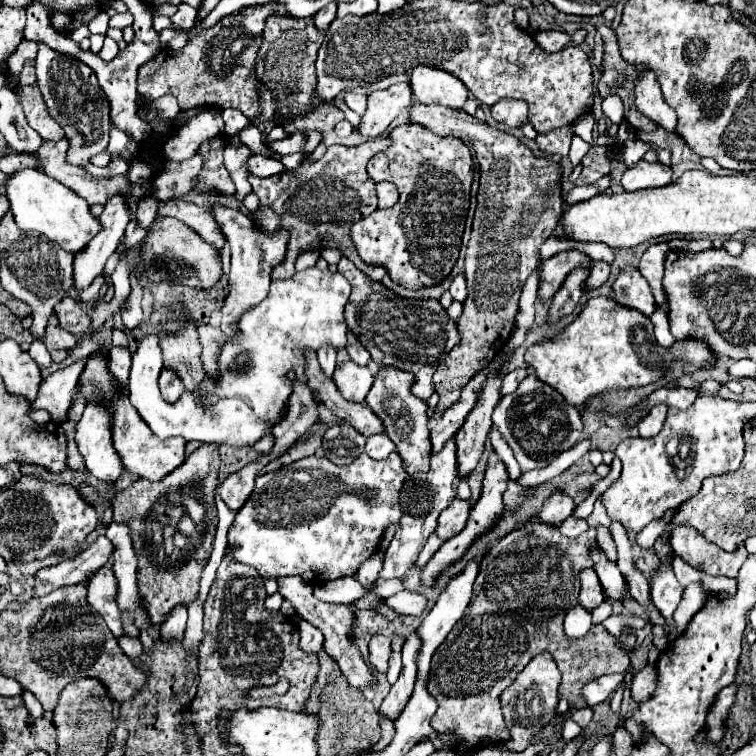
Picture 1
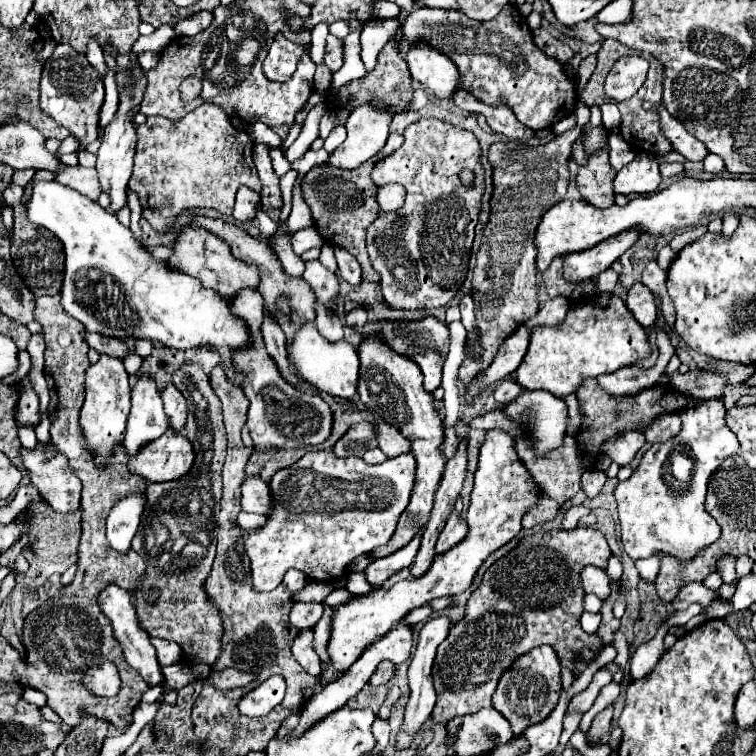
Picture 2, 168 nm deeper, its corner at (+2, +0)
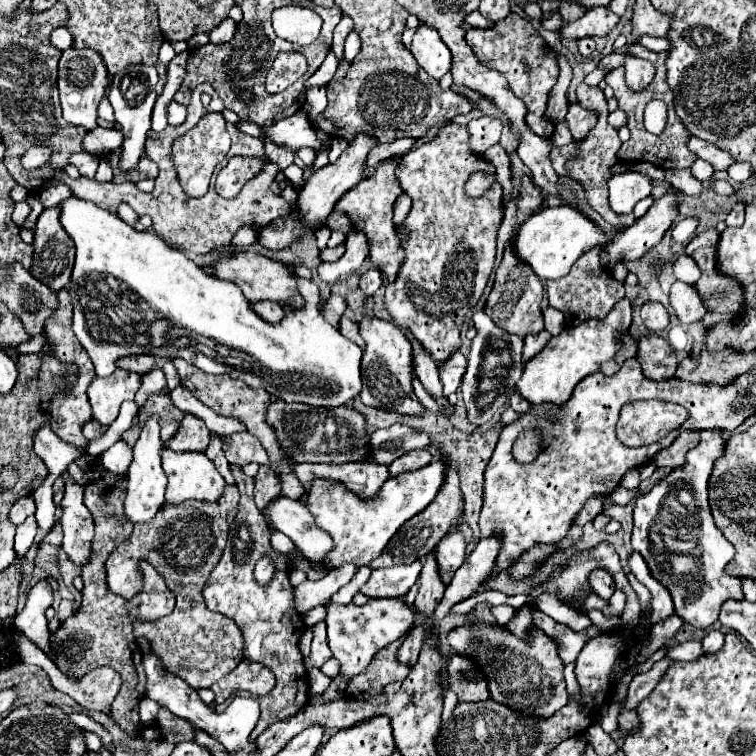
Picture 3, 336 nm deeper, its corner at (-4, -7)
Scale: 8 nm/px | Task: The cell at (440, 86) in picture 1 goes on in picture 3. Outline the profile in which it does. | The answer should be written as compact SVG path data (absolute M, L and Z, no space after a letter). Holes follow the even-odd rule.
M419 23L413 37L411 53L417 63L435 79L441 79L451 69L451 51L443 43L439 33L429 25Z

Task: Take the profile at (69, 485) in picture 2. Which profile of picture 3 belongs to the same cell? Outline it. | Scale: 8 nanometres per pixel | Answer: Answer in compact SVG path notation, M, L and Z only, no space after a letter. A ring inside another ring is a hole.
M71 479L67 481L61 509L63 509L61 517L63 551L77 567L83 567L83 563L89 563L95 525L89 509L83 505L83 487L75 485Z

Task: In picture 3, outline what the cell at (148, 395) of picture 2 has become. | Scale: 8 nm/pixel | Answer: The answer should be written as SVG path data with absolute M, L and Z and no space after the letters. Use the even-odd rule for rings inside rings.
M151 417L147 421L147 425L141 431L139 441L133 447L133 463L127 471L127 497L125 497L125 515L127 521L131 523L143 523L147 519L153 519L155 513L163 507L165 499L165 485L167 485L167 475L161 467L161 449L163 449L163 441L159 437L159 423L155 417Z

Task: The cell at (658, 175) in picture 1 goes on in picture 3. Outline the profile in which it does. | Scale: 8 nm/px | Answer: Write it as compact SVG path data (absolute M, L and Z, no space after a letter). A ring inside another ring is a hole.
M635 171L613 175L607 187L609 187L609 205L619 215L631 213L635 203L651 195L651 189L653 189L651 179Z

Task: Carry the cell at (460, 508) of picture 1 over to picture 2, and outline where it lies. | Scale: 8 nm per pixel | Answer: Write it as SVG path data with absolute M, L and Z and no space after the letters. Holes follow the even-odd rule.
M453 510L449 520L447 520L447 524L445 524L445 528L439 534L435 550L437 552L447 552L451 546L461 542L465 538L465 534L467 534L467 522L465 522L465 518L457 510Z

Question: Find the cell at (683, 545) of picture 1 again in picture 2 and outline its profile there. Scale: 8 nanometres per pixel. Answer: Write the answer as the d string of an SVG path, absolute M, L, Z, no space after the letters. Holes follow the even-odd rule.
M723 556L717 562L717 574L723 578L723 582L731 584L735 580L735 558L733 556Z

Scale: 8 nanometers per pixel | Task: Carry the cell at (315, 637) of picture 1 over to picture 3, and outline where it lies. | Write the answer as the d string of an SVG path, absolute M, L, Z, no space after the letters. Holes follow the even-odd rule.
M311 669L307 673L307 677L309 677L309 703L311 703L311 699L315 695L323 695L323 691L327 691L331 679L327 675L323 675L319 669Z

